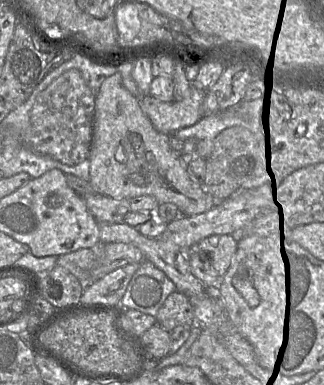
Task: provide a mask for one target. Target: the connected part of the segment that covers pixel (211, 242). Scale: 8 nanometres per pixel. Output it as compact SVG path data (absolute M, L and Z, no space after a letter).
M212 235L199 241L196 247L208 254L210 262L219 276L220 284L236 250L236 238L231 235Z

